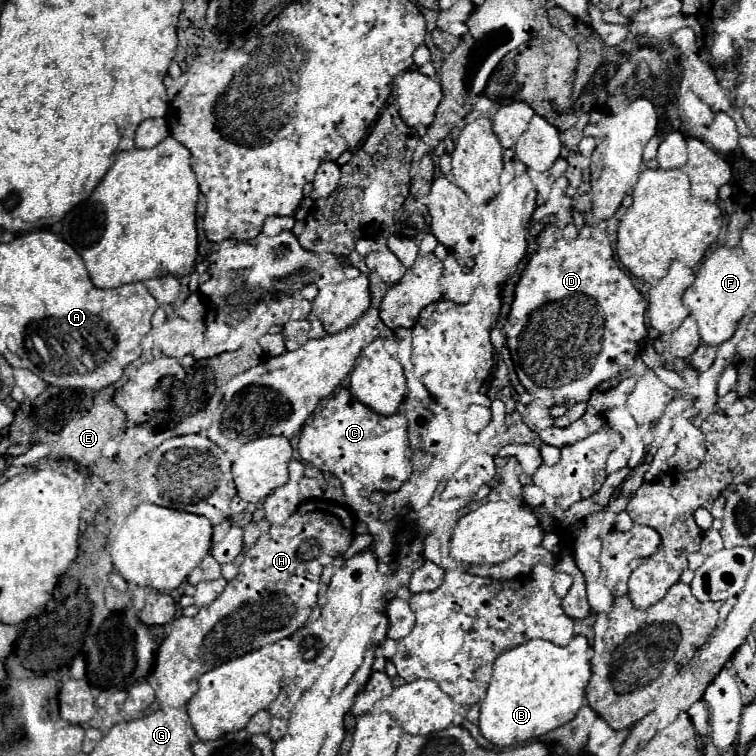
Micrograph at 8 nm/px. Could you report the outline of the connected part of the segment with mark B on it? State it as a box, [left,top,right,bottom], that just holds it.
[478,636,590,748]

